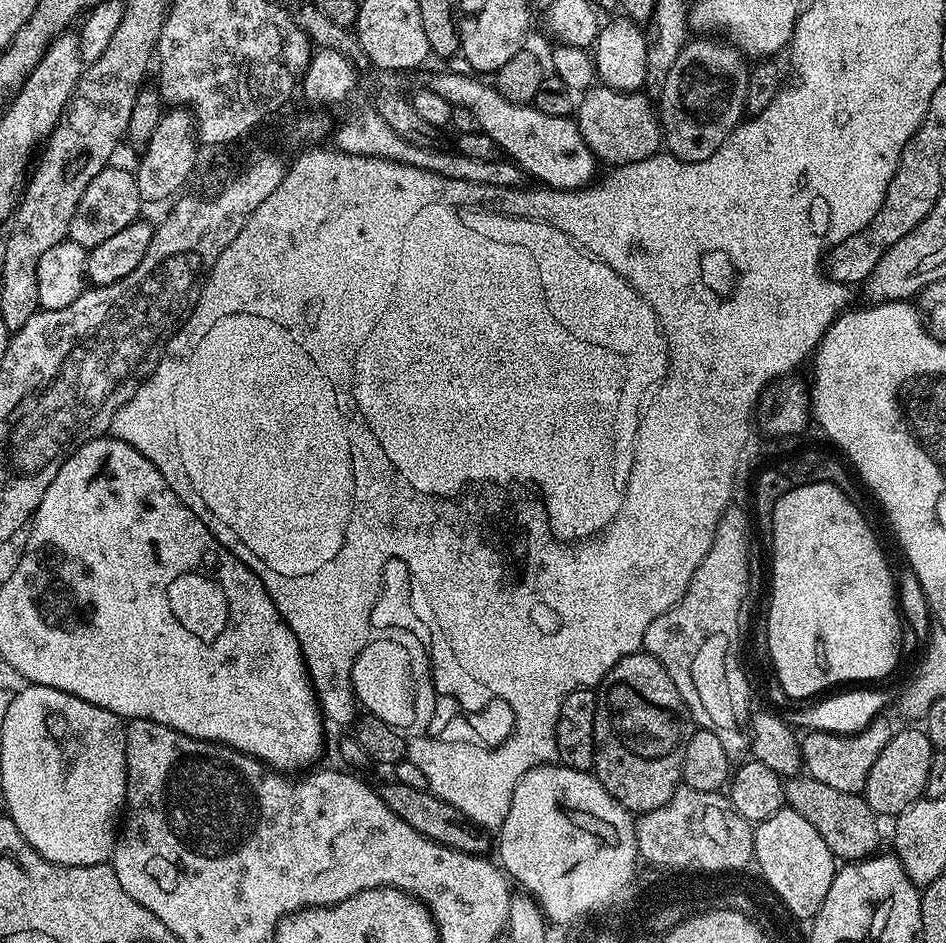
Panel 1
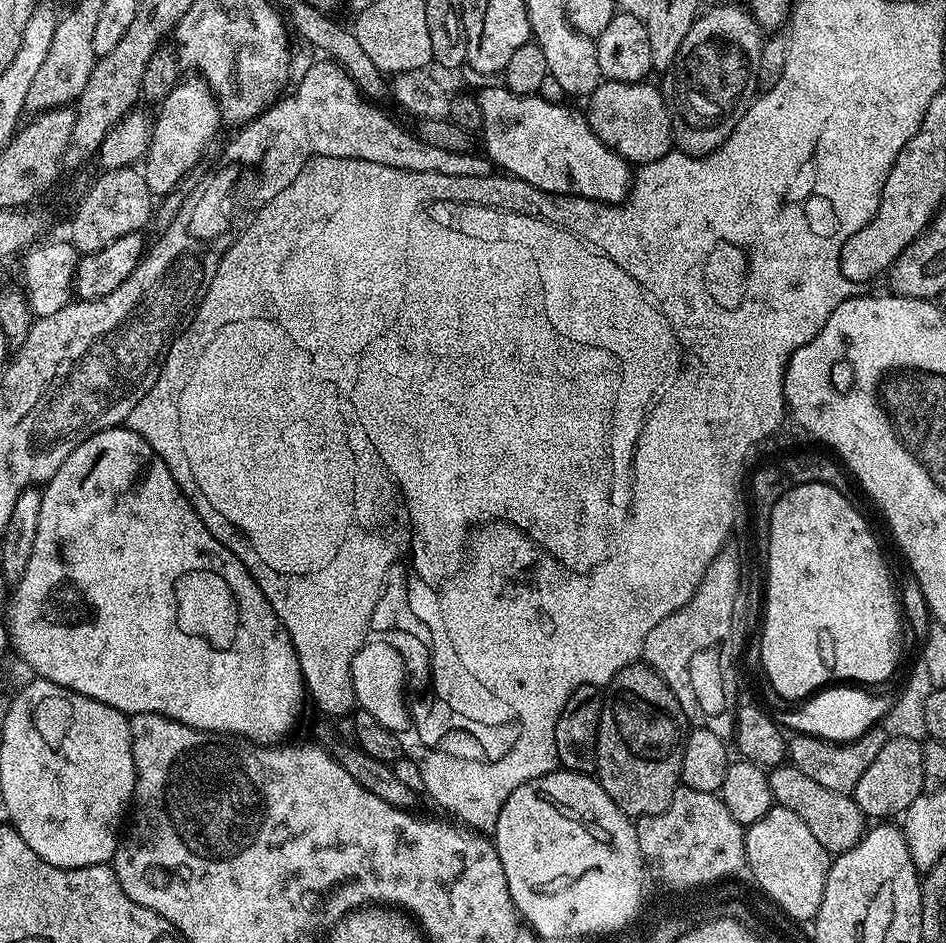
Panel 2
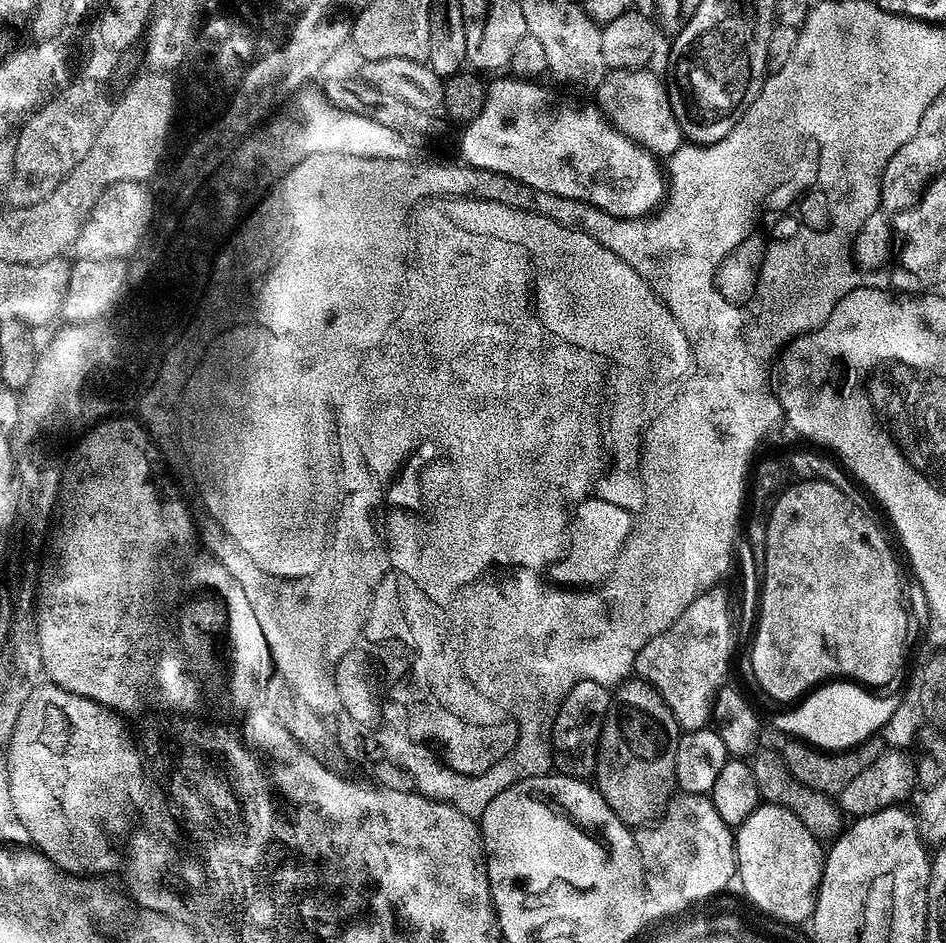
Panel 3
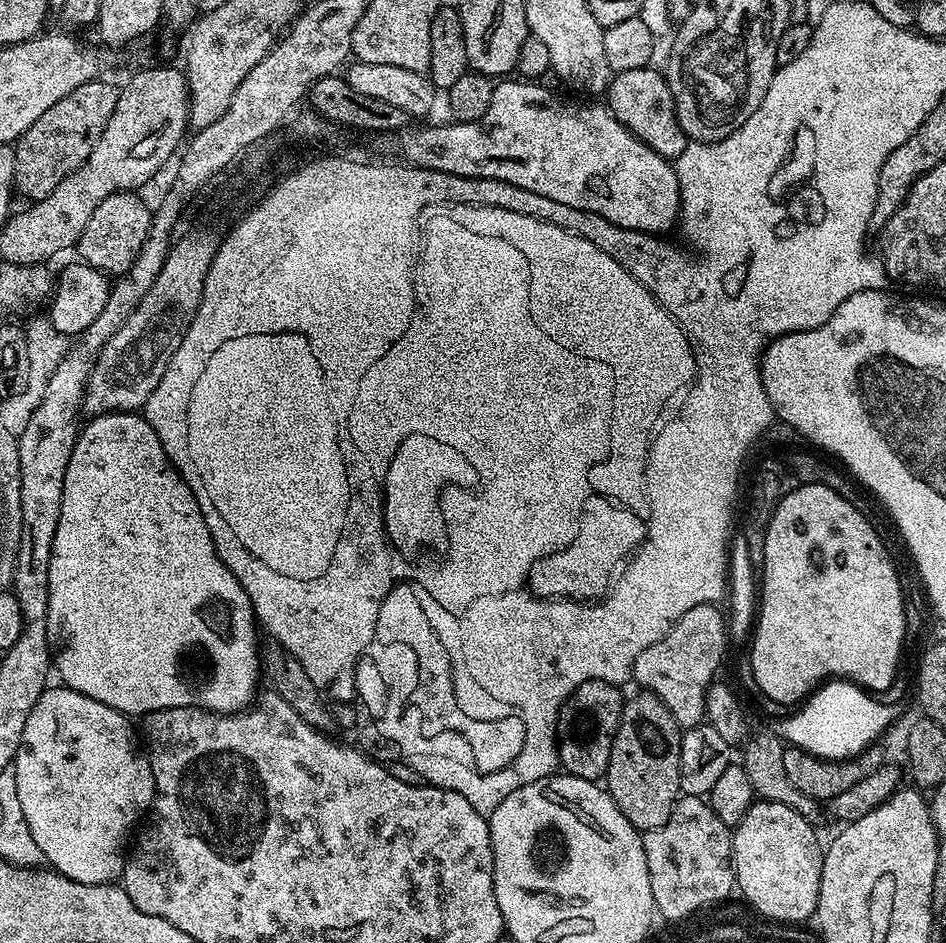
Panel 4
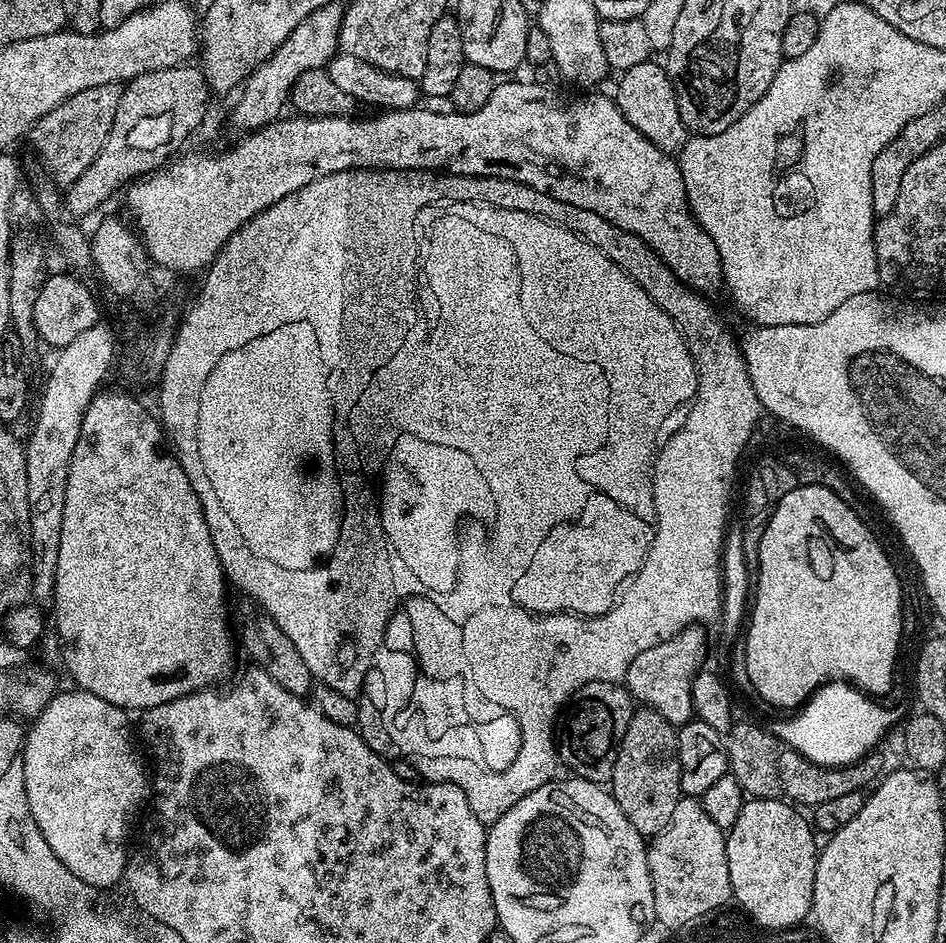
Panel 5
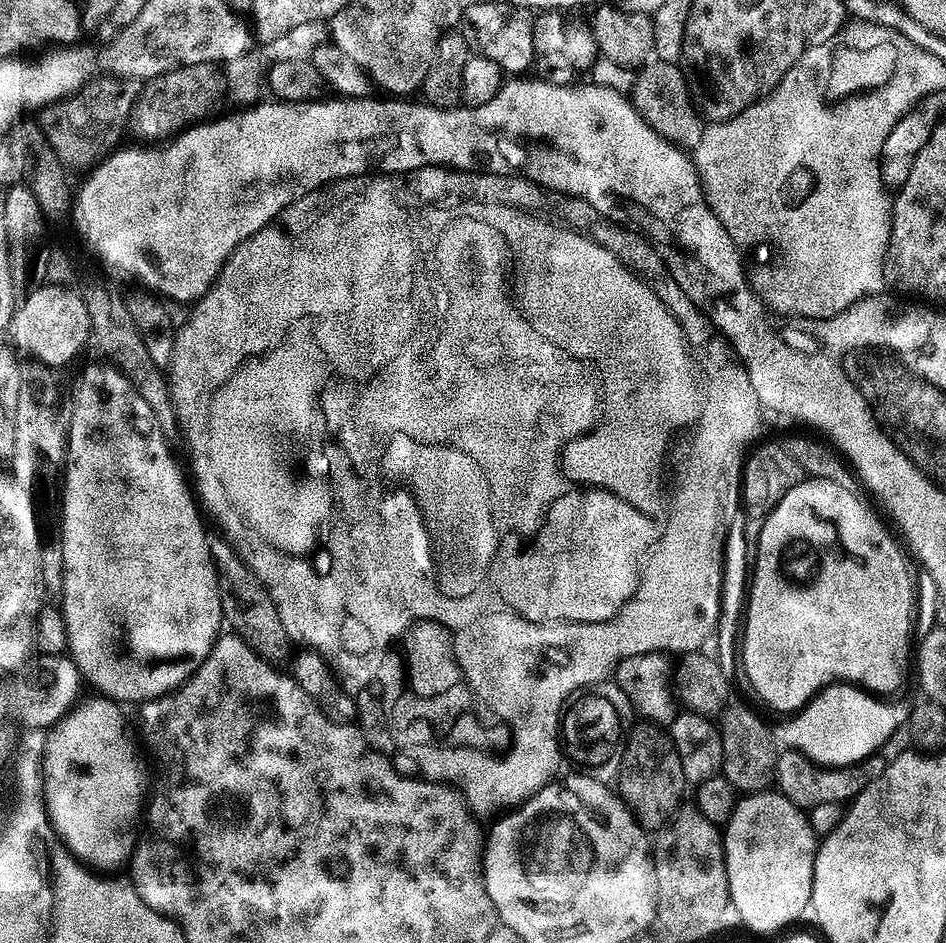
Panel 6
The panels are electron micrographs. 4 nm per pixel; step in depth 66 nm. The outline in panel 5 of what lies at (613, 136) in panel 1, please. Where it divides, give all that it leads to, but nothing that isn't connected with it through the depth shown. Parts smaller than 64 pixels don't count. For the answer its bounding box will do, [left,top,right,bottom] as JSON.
[614,58,690,154]

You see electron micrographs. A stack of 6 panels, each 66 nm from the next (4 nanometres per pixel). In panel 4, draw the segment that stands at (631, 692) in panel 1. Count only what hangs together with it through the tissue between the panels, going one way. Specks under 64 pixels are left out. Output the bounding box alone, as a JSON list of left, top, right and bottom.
[606,690,682,833]

